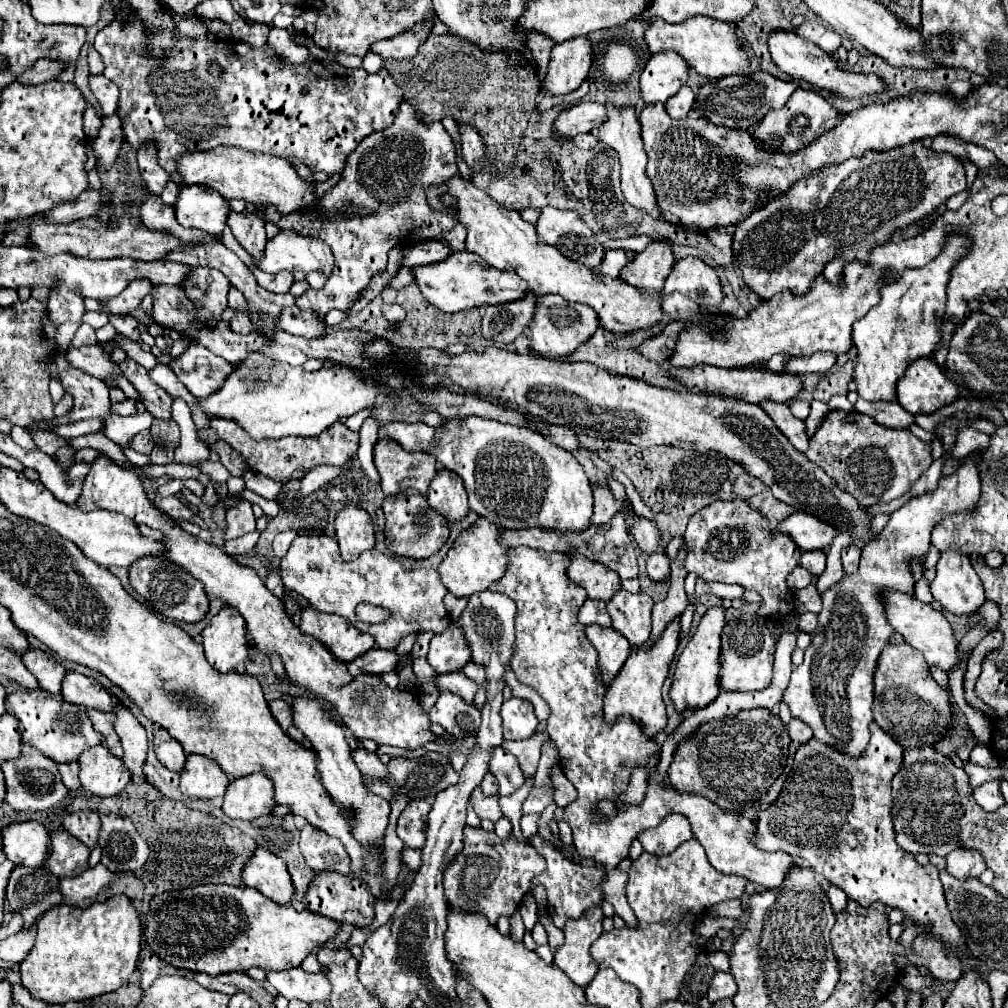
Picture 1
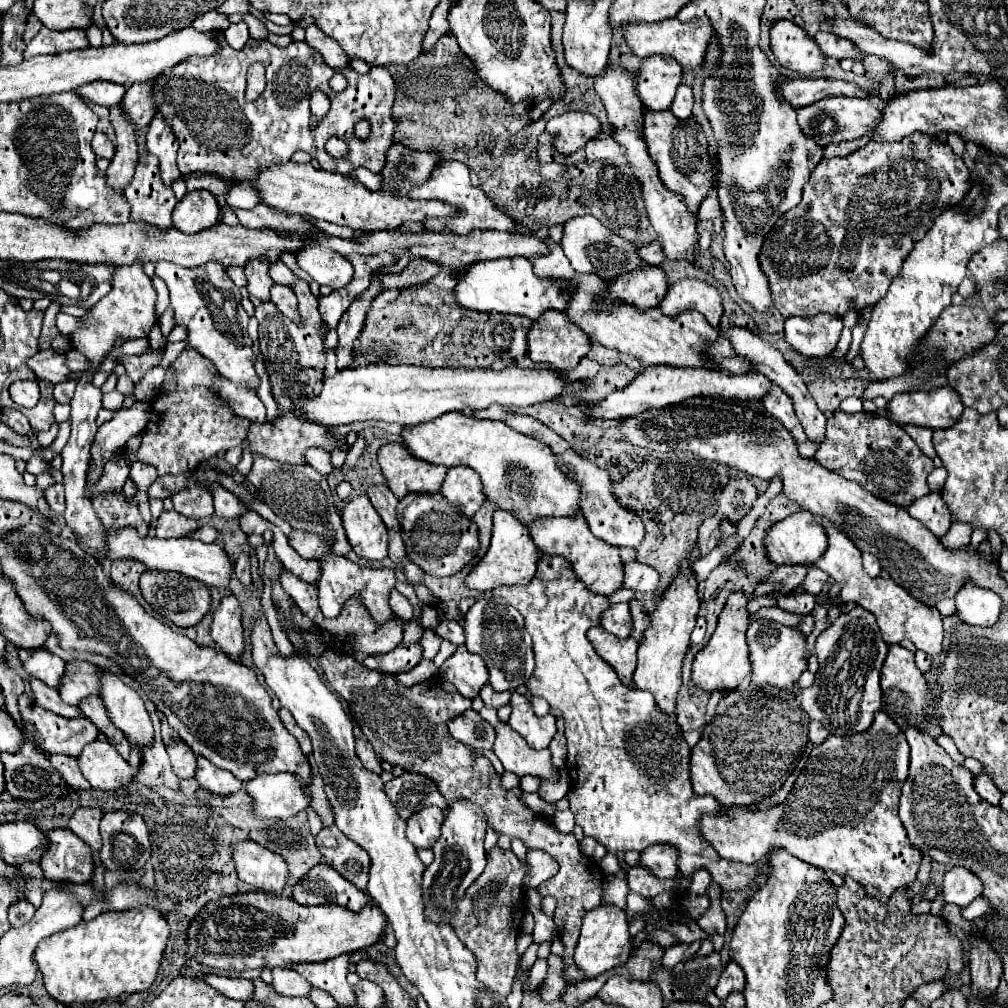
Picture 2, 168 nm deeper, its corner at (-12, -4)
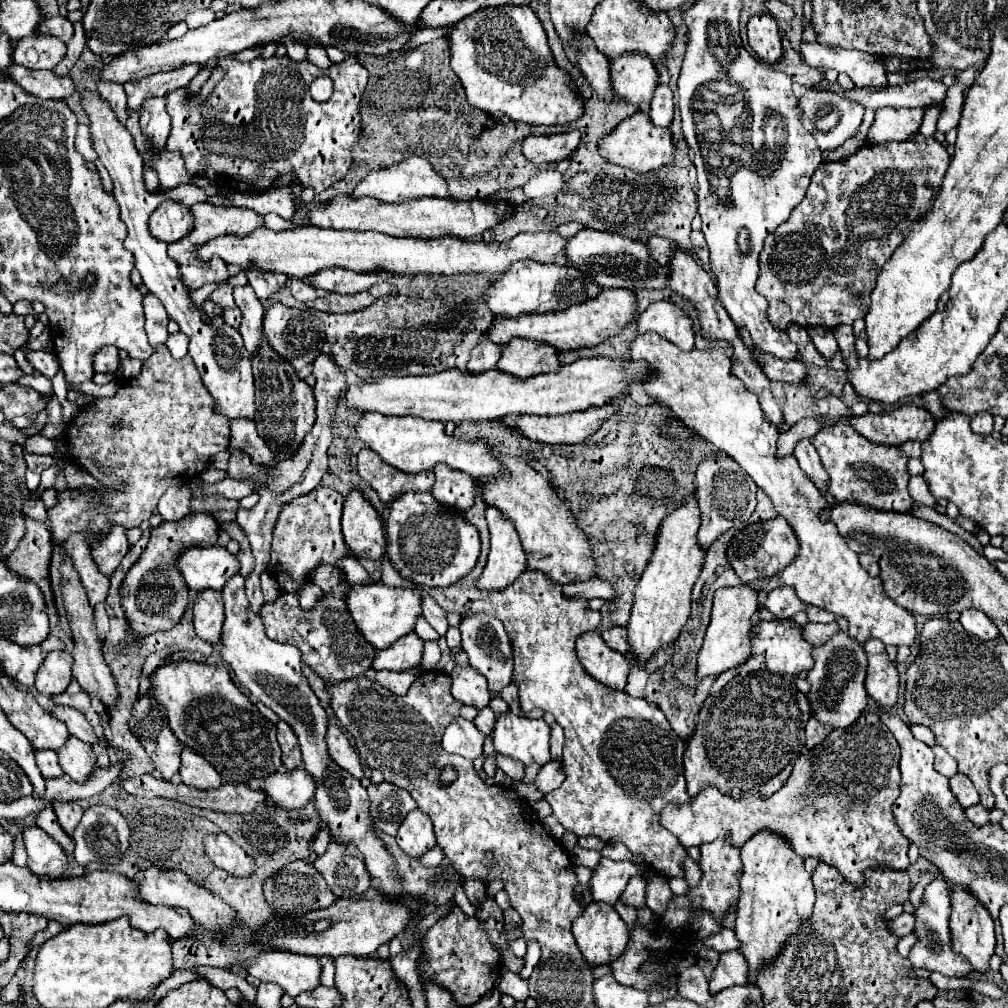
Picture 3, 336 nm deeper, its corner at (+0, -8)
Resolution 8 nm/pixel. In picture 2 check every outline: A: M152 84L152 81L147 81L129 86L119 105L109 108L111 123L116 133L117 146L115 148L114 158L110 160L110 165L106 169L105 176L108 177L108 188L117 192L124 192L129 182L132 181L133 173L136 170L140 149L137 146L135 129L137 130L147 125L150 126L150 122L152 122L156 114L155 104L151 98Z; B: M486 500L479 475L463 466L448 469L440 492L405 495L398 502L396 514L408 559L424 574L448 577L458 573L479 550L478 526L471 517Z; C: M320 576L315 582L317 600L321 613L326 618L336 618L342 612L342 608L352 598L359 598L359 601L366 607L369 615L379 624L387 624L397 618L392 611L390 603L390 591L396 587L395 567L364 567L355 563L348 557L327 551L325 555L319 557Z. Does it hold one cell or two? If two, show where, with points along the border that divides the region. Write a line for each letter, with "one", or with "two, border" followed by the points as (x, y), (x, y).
A: two, border (119, 103), (124, 116), (135, 128)
B: two, border (440, 492), (459, 512), (470, 518)
C: one

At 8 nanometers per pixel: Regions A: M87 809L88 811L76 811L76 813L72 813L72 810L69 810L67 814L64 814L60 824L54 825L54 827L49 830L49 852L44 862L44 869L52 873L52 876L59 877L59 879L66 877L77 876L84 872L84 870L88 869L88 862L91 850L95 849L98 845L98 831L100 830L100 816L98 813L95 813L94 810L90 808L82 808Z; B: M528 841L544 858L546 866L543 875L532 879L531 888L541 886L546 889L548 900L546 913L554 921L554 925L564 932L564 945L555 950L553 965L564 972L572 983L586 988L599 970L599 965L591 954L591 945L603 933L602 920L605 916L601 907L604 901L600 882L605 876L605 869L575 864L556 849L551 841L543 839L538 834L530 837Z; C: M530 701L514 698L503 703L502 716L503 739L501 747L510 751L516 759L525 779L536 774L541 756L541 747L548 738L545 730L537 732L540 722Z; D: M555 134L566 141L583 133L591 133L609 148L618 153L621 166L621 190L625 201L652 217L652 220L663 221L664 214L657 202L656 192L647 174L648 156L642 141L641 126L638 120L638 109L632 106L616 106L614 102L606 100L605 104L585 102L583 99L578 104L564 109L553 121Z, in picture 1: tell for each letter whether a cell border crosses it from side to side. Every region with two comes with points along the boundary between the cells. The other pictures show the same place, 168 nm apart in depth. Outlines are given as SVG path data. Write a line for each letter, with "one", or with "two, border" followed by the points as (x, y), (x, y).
A: two, border (59, 824), (75, 837), (91, 849)
B: two, border (600, 906), (598, 904), (589, 906), (579, 916), (569, 919), (564, 924), (563, 929)
C: two, border (536, 732), (524, 739), (505, 740)
D: two, border (605, 104), (606, 115), (604, 120), (590, 132)

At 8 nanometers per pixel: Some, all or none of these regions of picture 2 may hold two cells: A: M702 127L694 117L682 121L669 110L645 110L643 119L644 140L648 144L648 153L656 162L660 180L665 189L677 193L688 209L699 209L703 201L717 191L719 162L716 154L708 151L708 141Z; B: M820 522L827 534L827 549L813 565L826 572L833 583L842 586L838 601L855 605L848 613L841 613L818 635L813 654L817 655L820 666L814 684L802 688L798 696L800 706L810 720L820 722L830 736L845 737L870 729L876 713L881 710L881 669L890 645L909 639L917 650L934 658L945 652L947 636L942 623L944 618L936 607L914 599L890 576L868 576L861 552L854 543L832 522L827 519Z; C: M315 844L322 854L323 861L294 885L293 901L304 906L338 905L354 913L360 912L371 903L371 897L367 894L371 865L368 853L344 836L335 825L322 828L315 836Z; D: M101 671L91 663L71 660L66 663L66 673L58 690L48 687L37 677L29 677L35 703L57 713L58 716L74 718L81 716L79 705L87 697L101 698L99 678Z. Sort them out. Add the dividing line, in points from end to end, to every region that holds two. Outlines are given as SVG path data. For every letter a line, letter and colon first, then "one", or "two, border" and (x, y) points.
A: one
B: two, border (855, 604), (859, 603), (875, 617), (881, 638), (889, 645)
C: two, border (323, 861), (357, 888), (366, 892)
D: two, border (57, 690), (59, 696), (67, 704), (78, 708)

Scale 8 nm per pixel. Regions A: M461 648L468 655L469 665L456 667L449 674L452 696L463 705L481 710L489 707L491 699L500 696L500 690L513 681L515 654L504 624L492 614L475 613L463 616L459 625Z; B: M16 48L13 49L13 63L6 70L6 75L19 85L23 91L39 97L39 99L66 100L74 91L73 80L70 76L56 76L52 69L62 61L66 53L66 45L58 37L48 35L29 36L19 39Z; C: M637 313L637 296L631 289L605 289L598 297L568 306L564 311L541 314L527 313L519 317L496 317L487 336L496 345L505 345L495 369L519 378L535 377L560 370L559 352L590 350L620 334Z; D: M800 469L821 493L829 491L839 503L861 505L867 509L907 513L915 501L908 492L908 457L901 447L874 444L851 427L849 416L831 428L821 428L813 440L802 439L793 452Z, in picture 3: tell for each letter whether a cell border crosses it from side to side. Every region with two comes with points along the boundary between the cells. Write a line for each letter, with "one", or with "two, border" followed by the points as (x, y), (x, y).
A: two, border (469, 665), (484, 677), (486, 684), (493, 691), (497, 692)
B: two, border (13, 62), (22, 64), (30, 69), (51, 70)
C: two, border (504, 344), (515, 337), (527, 338), (538, 342), (546, 342), (559, 351)
D: two, border (812, 440), (813, 447), (818, 453), (821, 465), (828, 476), (828, 490)

